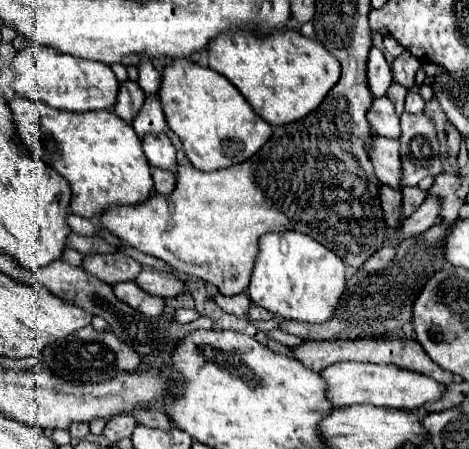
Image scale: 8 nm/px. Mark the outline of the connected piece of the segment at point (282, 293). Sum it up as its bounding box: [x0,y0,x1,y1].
[248,231,346,323]

